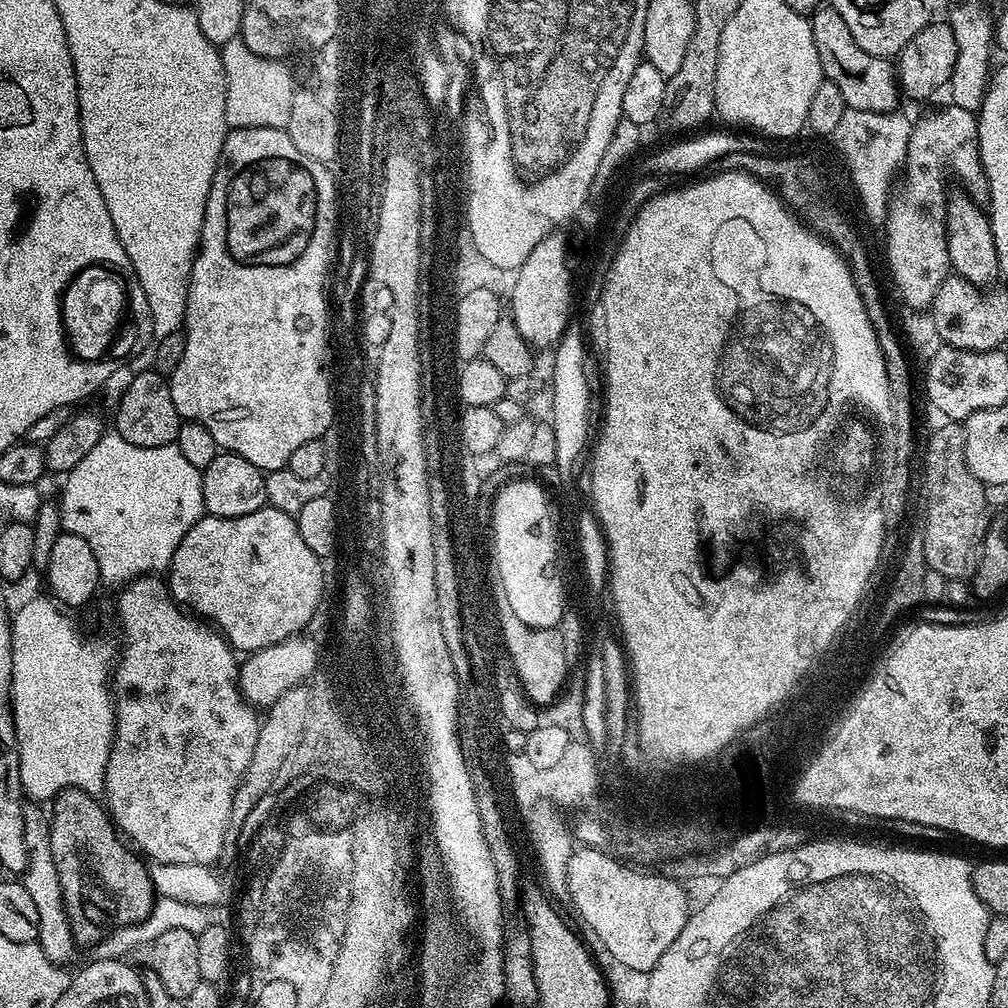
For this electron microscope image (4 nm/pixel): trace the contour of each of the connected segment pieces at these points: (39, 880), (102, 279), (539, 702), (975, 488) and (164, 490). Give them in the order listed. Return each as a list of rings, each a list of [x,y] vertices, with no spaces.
[[[27,807],[24,814],[24,837],[29,856],[27,870],[22,874],[22,882],[26,886],[26,890],[33,896],[34,903],[37,904],[40,949],[52,964],[66,966],[74,954],[76,940],[72,933],[68,913],[64,908],[64,898],[61,894],[61,883],[58,882],[57,867],[54,866],[53,855],[50,854],[46,824],[44,818],[41,818],[39,812],[34,808],[37,807]]]
[[[92,265],[80,271],[64,290],[61,301],[61,317],[73,355],[84,361],[103,359],[127,308],[127,292],[113,269]]]
[[[500,603],[500,620],[503,621],[504,635],[508,638],[511,653],[512,672],[519,680],[525,696],[537,706],[547,706],[560,696],[568,676],[568,649],[566,636],[559,627],[527,628],[520,624],[519,617],[512,615],[505,603]]]
[[[944,422],[929,438],[923,454],[928,458],[928,538],[922,543],[922,560],[945,581],[957,582],[963,576],[964,579],[971,577],[986,540],[989,525],[984,503],[985,484],[970,474],[964,461],[963,423]]]
[[[108,430],[105,431],[102,438],[98,438],[98,443],[90,449],[90,454],[86,454],[86,458],[82,458],[82,462],[78,462],[78,466],[74,466],[74,470],[66,473],[63,480],[64,493],[58,497],[61,529],[70,534],[78,534],[78,538],[84,539],[89,544],[90,551],[94,553],[94,558],[98,561],[98,574],[105,585],[123,586],[145,574],[163,573],[172,563],[174,550],[178,550],[178,542],[182,542],[182,538],[186,538],[190,526],[194,526],[200,521],[200,517],[205,515],[201,469],[190,466],[190,462],[186,462],[186,458],[182,458],[182,450],[178,450],[175,444],[157,448],[134,446],[130,442],[126,442],[126,438],[122,438],[114,430]]]

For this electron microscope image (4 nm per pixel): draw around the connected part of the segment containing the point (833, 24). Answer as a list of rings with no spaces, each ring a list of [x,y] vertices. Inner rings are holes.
[[[821,6],[811,13],[810,19],[814,34],[814,46],[818,46],[818,62],[822,62],[824,78],[834,82],[834,86],[838,86],[838,90],[842,93],[842,98],[846,98],[849,108],[895,113],[898,108],[896,103],[902,100],[902,93],[893,61],[862,50],[862,46],[858,46],[858,42],[854,42],[854,34],[850,34],[850,26],[846,26],[846,21],[842,18],[842,14],[838,14],[838,10],[834,10],[830,6]]]

